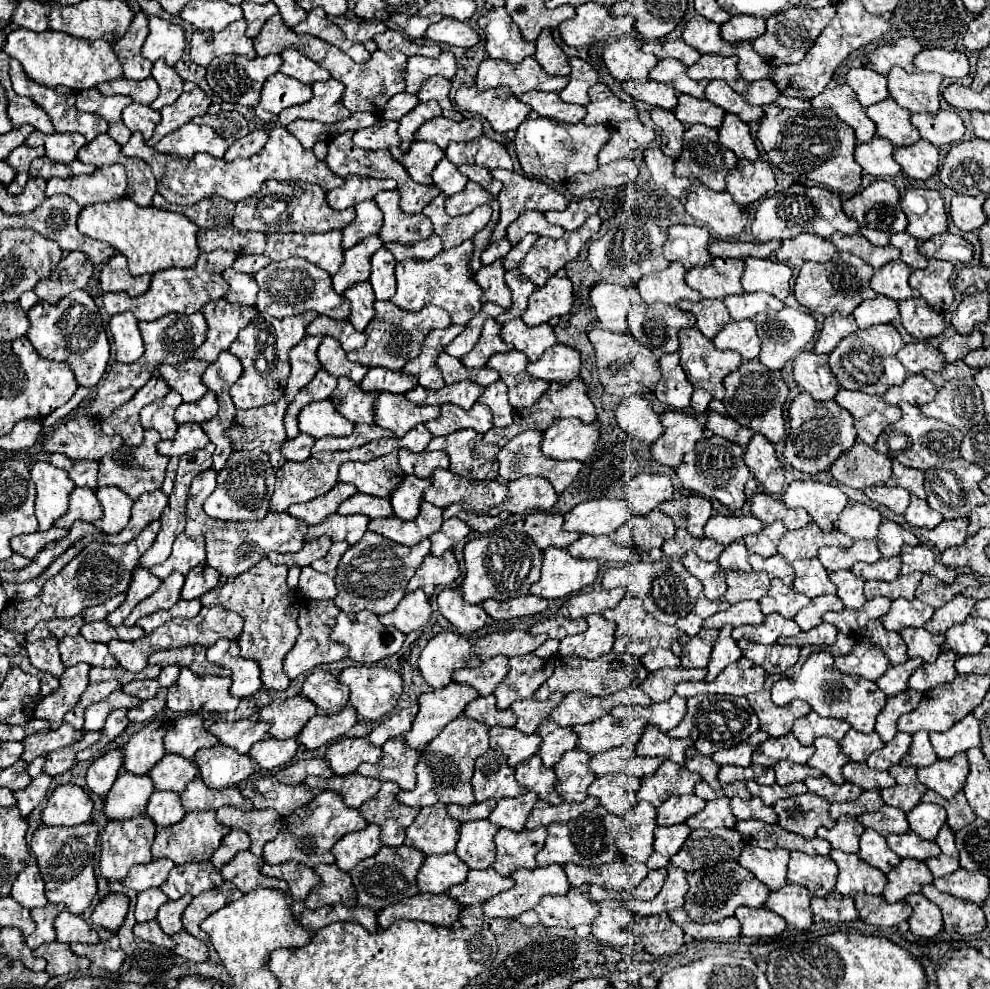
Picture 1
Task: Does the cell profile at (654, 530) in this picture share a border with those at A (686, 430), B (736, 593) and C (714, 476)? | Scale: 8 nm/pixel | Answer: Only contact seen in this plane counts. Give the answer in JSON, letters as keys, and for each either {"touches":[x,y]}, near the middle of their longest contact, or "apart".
{"A":"apart","B":"apart","C":"apart"}

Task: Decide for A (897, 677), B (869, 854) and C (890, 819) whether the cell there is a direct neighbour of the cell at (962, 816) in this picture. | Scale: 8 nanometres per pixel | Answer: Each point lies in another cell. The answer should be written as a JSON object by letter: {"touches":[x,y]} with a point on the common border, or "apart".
{"A":"apart","B":"apart","C":"apart"}

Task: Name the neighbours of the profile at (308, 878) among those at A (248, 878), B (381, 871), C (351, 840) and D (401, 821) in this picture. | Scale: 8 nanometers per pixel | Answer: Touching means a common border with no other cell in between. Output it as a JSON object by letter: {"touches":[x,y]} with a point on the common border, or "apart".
{"A":{"touches":[274,877]},"B":"apart","C":"apart","D":"apart"}

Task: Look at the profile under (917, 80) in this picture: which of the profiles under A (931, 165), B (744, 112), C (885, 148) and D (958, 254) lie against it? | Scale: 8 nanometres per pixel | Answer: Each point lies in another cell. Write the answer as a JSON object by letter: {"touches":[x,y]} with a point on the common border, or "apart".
{"A":"apart","B":"apart","C":"apart","D":"apart"}

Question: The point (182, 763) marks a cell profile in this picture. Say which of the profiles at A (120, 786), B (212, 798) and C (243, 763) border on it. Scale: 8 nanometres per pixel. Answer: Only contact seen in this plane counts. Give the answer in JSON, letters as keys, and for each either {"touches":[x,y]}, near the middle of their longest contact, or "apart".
{"A":{"touches":[152,781]},"B":{"touches":[188,784]},"C":{"touches":[197,766]}}

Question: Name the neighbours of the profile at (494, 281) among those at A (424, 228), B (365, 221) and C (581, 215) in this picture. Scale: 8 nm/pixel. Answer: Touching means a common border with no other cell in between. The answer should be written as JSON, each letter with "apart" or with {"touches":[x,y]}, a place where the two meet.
{"A":"apart","B":"apart","C":"apart"}

